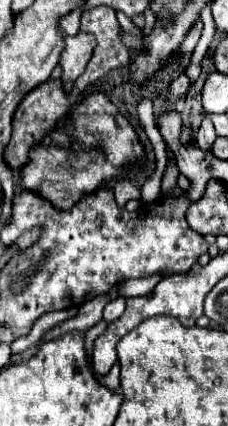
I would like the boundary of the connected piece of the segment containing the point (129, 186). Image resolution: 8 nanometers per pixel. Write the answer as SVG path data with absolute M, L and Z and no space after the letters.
M119 181L115 185L115 201L117 201L117 205L121 209L125 207L125 203L129 199L139 199L139 195L141 195L141 191L133 183L129 183L129 181Z

